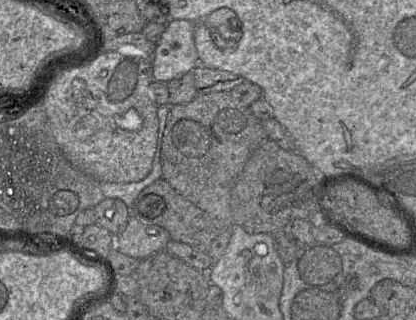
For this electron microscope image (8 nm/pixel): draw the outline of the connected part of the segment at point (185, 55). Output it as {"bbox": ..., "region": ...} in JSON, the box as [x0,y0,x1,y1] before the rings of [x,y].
{"bbox":[152,20,199,83],"region":[[[170,20],[167,23],[152,57],[154,80],[168,83],[192,72],[199,64],[194,29],[195,23],[187,20]]]}

